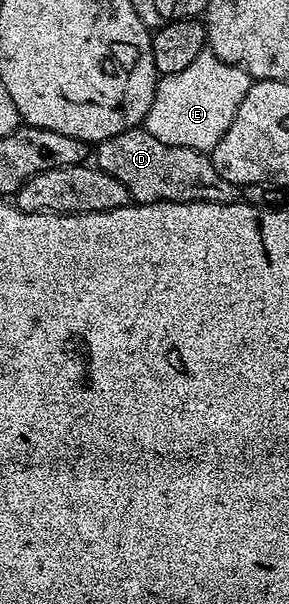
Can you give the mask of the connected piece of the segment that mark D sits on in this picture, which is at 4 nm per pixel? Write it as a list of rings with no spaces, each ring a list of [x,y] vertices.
[[[145,128],[120,132],[108,140],[97,143],[92,150],[92,162],[99,170],[116,176],[128,188],[135,203],[147,202],[211,202],[228,204],[235,201],[236,188],[220,172],[216,172],[209,153],[192,148],[165,146]]]

